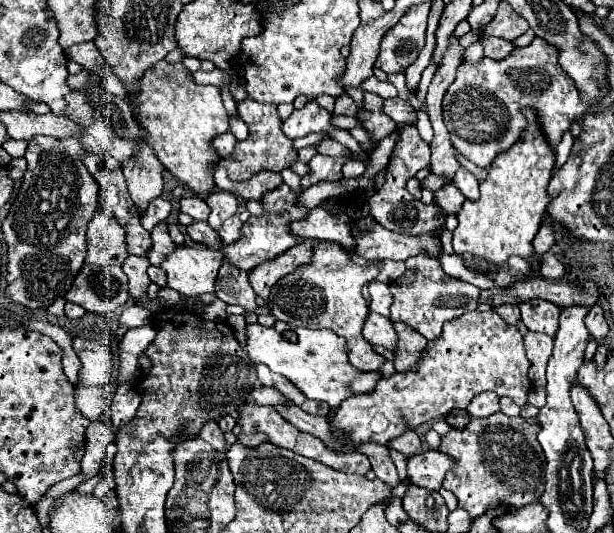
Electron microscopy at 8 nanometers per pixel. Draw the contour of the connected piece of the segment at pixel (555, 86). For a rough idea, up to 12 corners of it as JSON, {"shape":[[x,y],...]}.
{"shape":[[536,36],[462,62],[442,102],[454,150],[486,170],[536,112],[556,148],[592,108]]}

